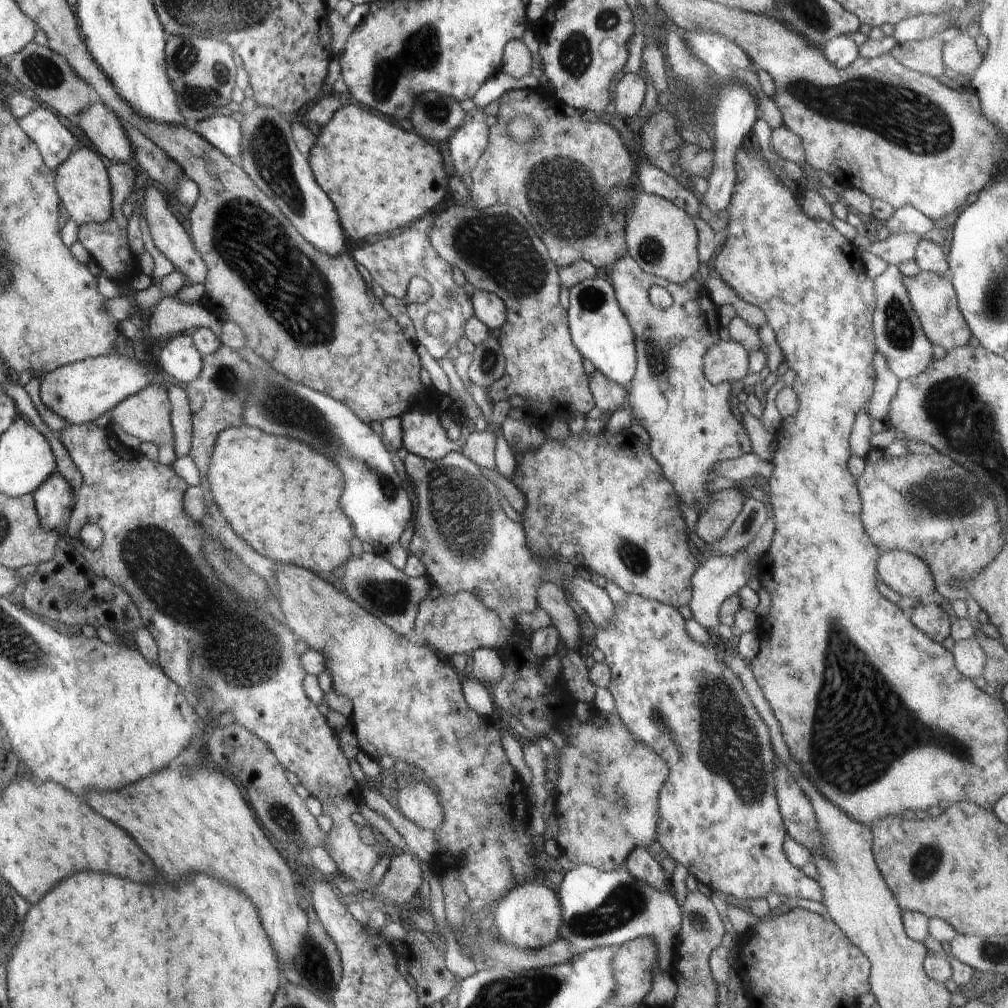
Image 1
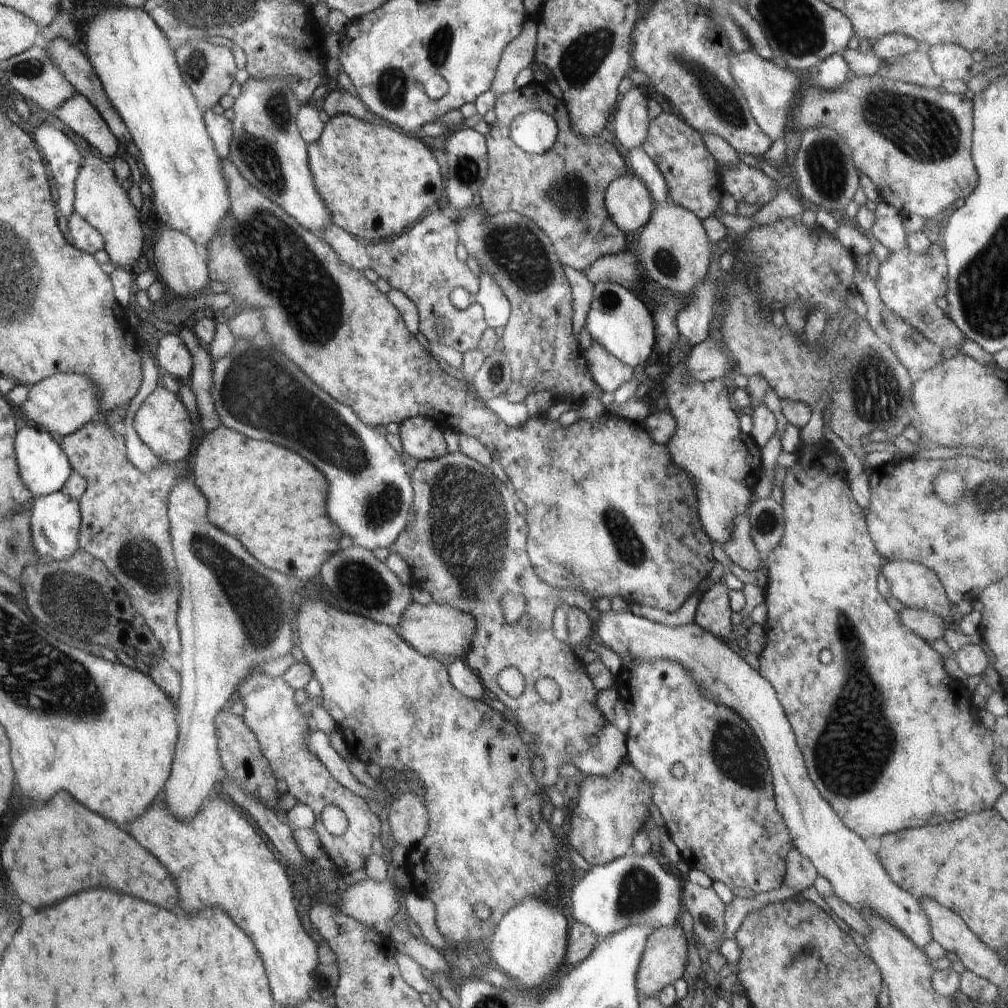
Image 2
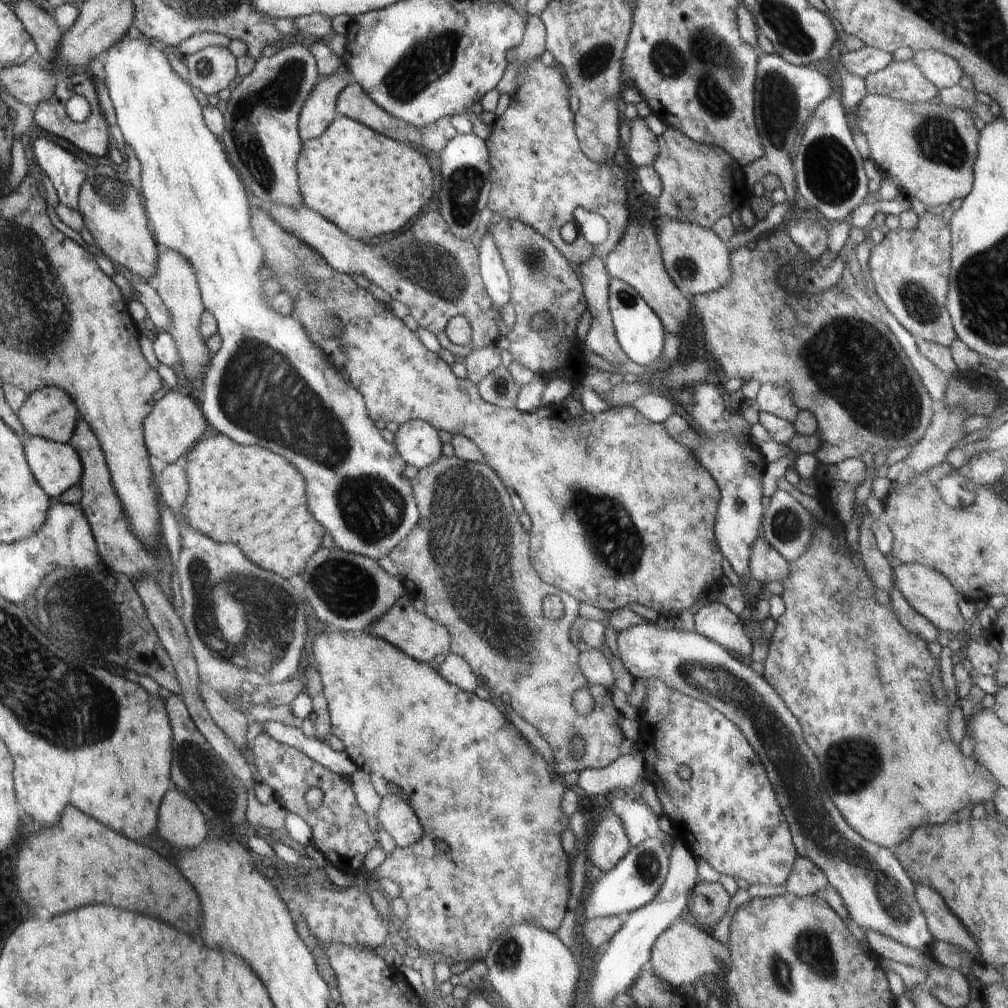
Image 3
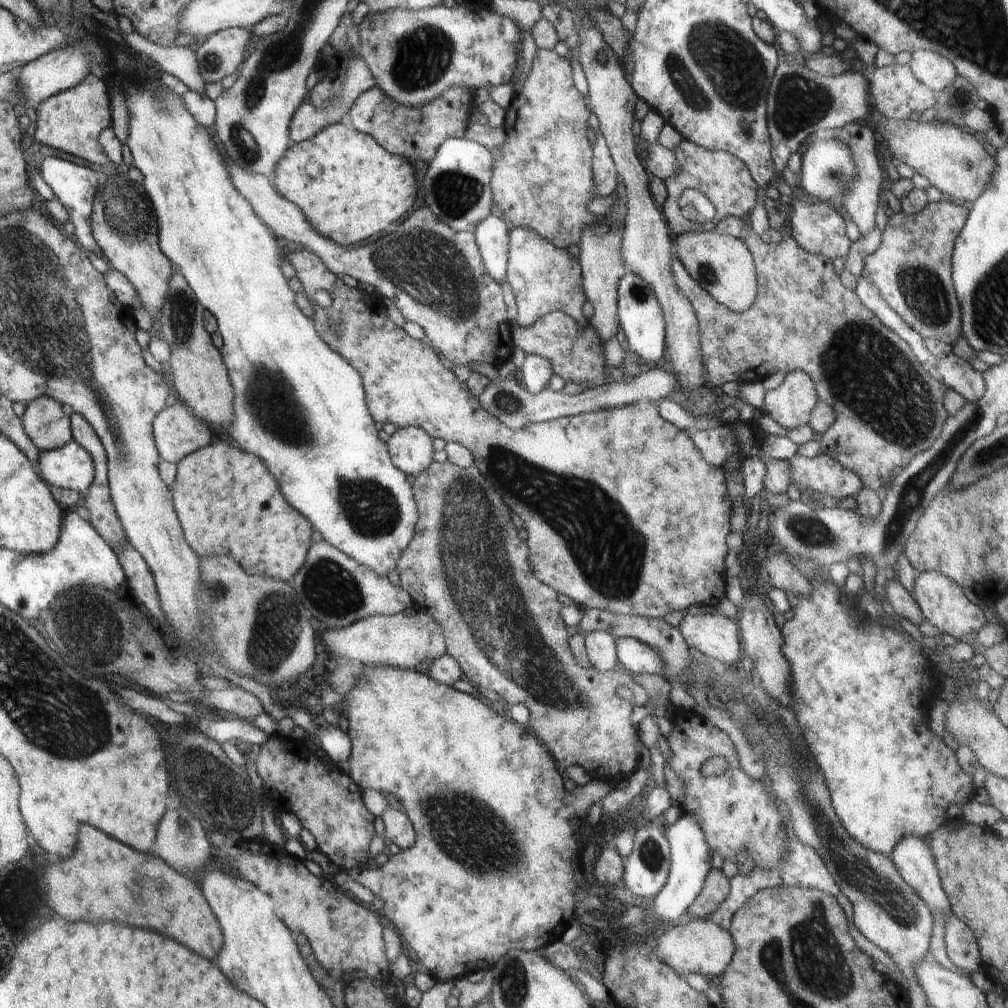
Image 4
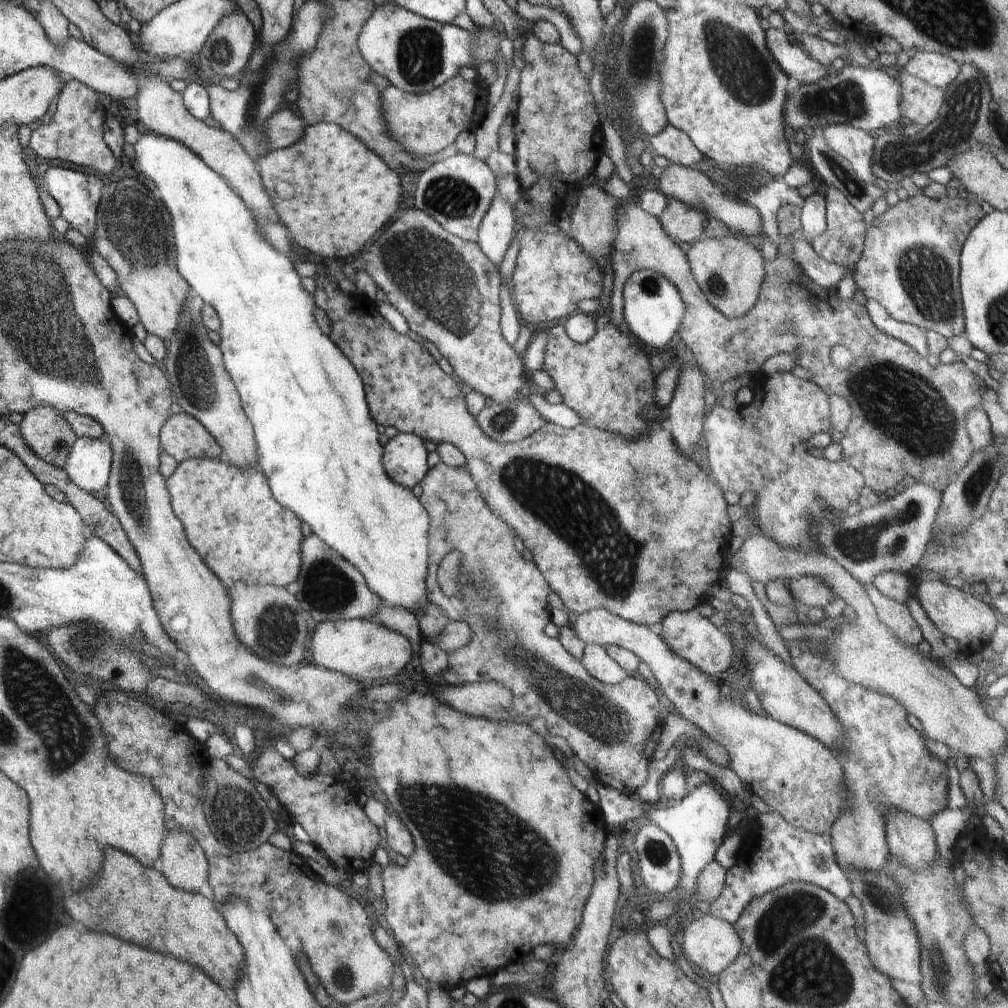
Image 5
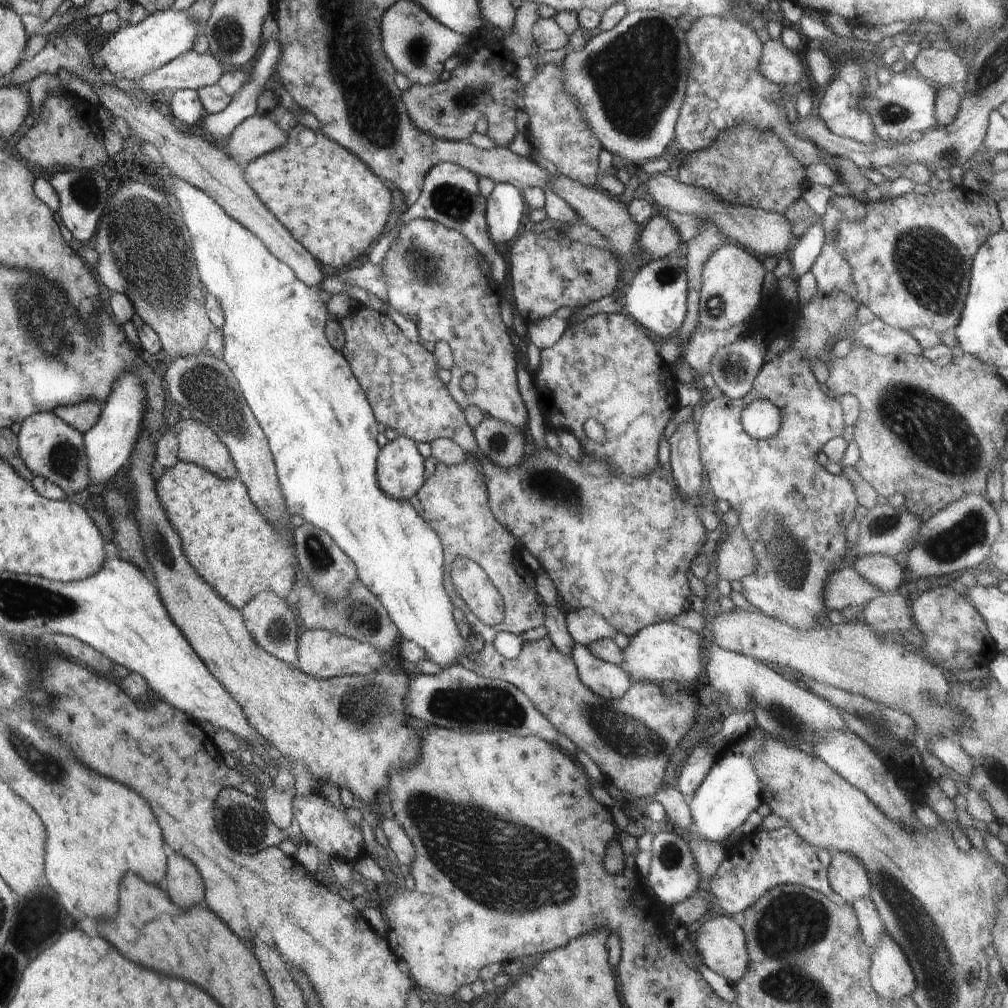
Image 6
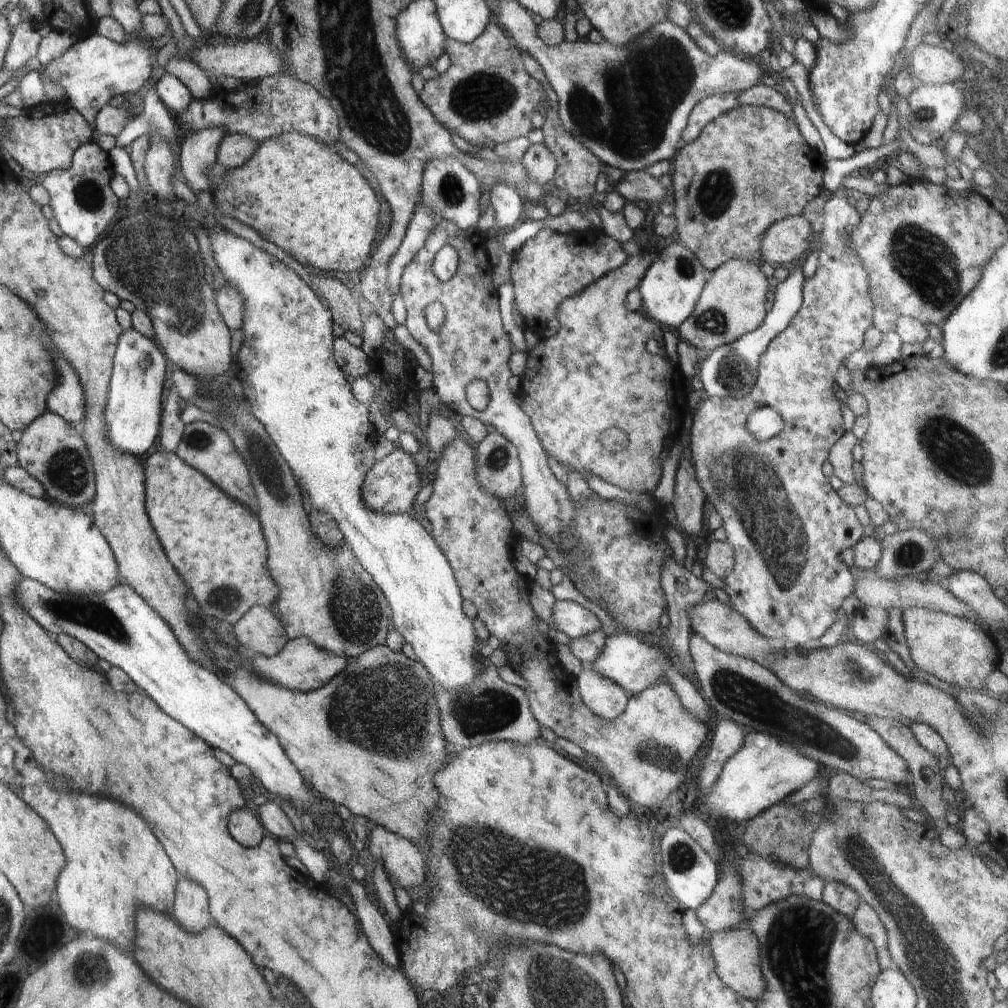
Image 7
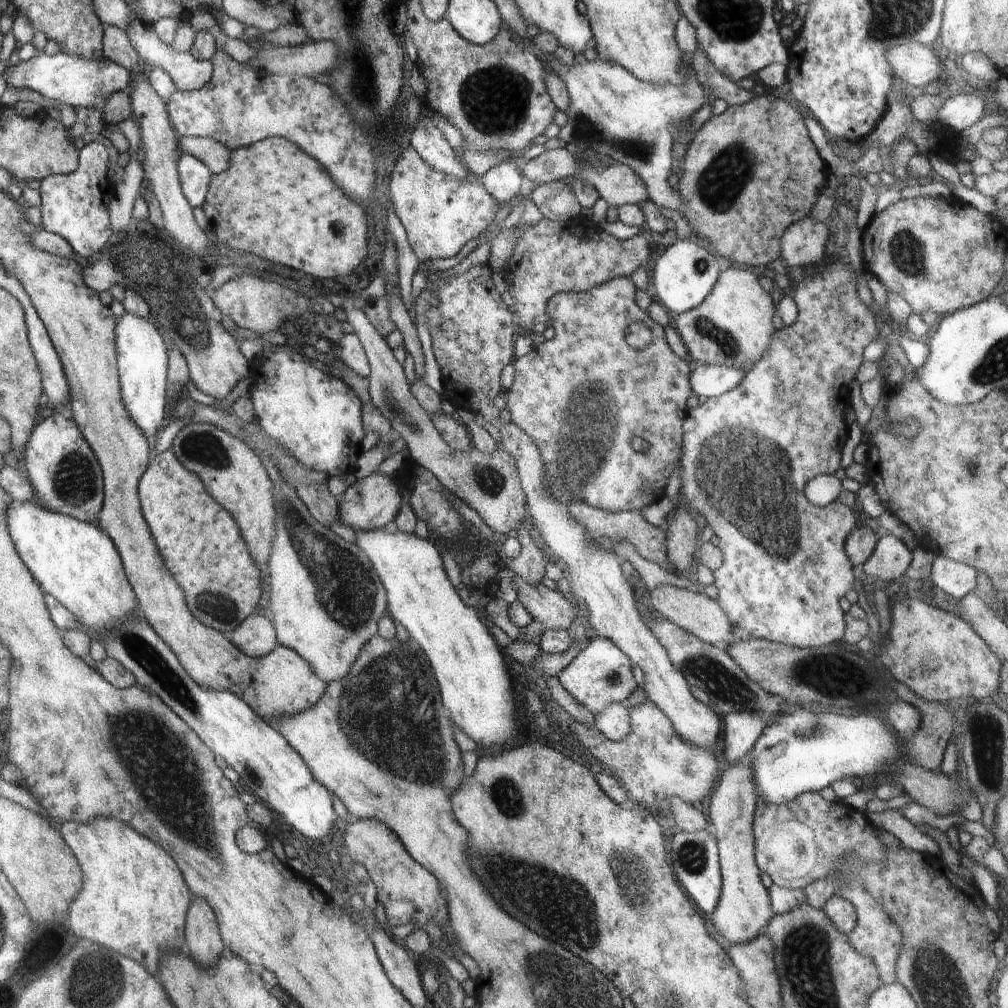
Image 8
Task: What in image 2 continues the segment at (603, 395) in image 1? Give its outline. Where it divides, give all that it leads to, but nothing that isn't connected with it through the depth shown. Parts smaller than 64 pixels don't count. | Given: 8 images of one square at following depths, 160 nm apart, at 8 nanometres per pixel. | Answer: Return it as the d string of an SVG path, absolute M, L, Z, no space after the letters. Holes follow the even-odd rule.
M592 340L590 348L584 351L593 381L603 392L615 392L633 376L633 368L618 360L598 341Z

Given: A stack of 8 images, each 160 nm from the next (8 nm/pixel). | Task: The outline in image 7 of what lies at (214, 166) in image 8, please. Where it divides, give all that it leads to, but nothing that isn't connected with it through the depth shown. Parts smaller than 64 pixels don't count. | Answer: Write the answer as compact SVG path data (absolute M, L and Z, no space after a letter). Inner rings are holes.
M224 134L217 146L217 162L228 170L242 166L252 156L257 145L247 136Z

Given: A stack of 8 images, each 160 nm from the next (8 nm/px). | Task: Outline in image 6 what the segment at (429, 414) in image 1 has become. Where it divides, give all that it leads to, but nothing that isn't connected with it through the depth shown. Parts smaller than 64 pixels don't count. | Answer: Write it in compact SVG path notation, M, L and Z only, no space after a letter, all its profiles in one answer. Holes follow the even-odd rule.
M411 438L388 441L377 456L379 487L393 499L408 501L424 484L424 458Z

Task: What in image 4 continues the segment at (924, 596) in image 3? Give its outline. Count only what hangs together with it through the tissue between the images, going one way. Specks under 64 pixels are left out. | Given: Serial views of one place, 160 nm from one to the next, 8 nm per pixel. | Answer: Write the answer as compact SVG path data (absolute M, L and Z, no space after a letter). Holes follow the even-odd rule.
M924 571L923 573L919 573L916 577L914 588L912 596L920 607L923 618L928 620L930 624L936 626L936 628L939 628L945 635L950 634L950 636L954 636L954 638L958 638L960 641L969 643L977 638L980 628L985 624L988 624L984 611L975 603L972 604L972 602L964 595L962 587L938 571Z

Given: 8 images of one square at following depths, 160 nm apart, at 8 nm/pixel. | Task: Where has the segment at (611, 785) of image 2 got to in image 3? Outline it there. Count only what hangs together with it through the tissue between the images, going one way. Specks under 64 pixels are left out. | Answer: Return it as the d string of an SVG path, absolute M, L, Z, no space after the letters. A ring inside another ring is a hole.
M610 808L596 826L588 846L592 864L603 872L612 870L626 856L630 843L620 817Z

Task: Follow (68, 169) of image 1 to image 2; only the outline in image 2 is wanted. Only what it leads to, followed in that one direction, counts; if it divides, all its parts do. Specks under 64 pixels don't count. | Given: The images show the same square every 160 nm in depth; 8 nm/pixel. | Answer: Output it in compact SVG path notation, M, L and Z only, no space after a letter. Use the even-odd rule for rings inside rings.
M90 155L83 160L83 165L79 170L75 180L75 199L73 202L74 211L89 221L103 236L104 250L108 253L109 261L114 266L132 266L144 246L144 234L142 234L142 224L138 220L138 210L132 206L128 192L118 184L115 172L110 170L110 166Z

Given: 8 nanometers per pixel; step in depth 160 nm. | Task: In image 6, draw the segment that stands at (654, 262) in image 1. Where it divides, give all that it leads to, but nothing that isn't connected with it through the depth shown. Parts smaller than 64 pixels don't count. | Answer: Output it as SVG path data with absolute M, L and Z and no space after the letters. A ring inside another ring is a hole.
M735 242L713 252L703 266L696 332L698 329L725 331L755 316L758 304L762 302L765 271L761 257L740 248Z

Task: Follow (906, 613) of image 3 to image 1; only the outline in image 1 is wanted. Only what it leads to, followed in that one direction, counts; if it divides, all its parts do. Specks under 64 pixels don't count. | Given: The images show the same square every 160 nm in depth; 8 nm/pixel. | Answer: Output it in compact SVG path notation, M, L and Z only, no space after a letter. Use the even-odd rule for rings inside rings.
M920 603L907 612L911 623L930 640L942 643L951 636L948 615L935 603Z

